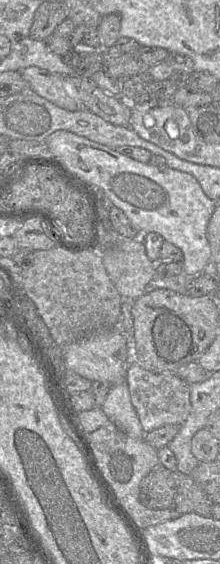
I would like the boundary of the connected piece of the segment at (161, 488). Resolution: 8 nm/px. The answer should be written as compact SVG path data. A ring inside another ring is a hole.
M162 466L152 469L140 481L139 501L148 509L171 508L176 494L172 472Z

